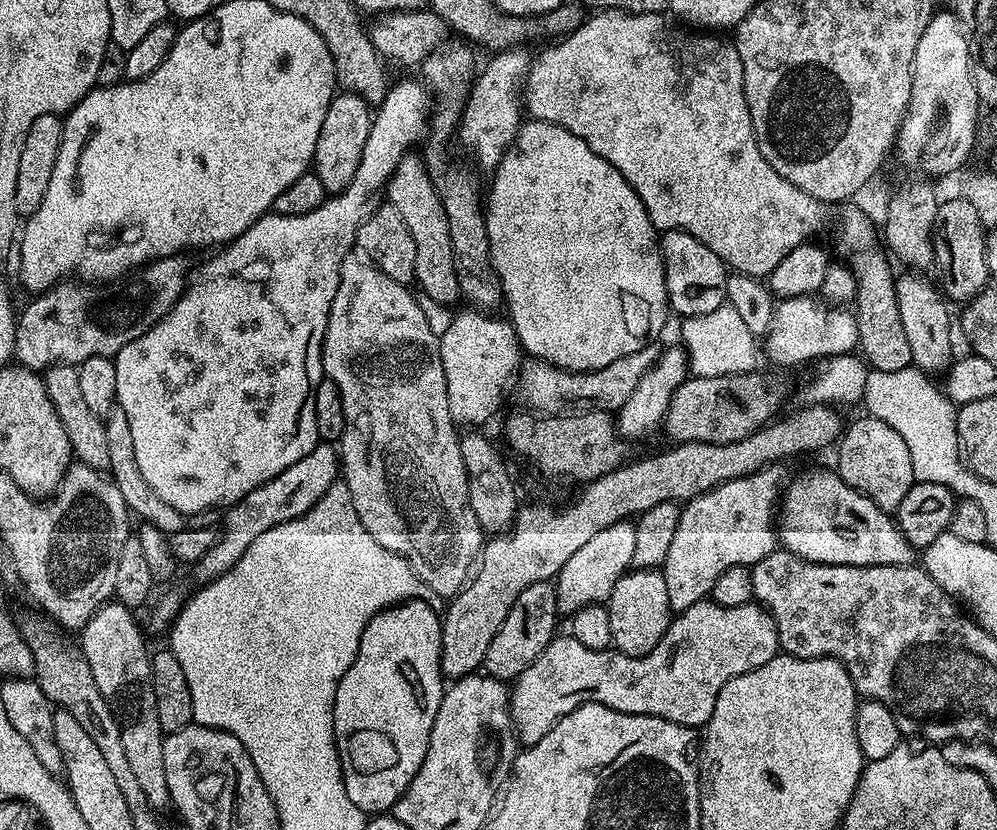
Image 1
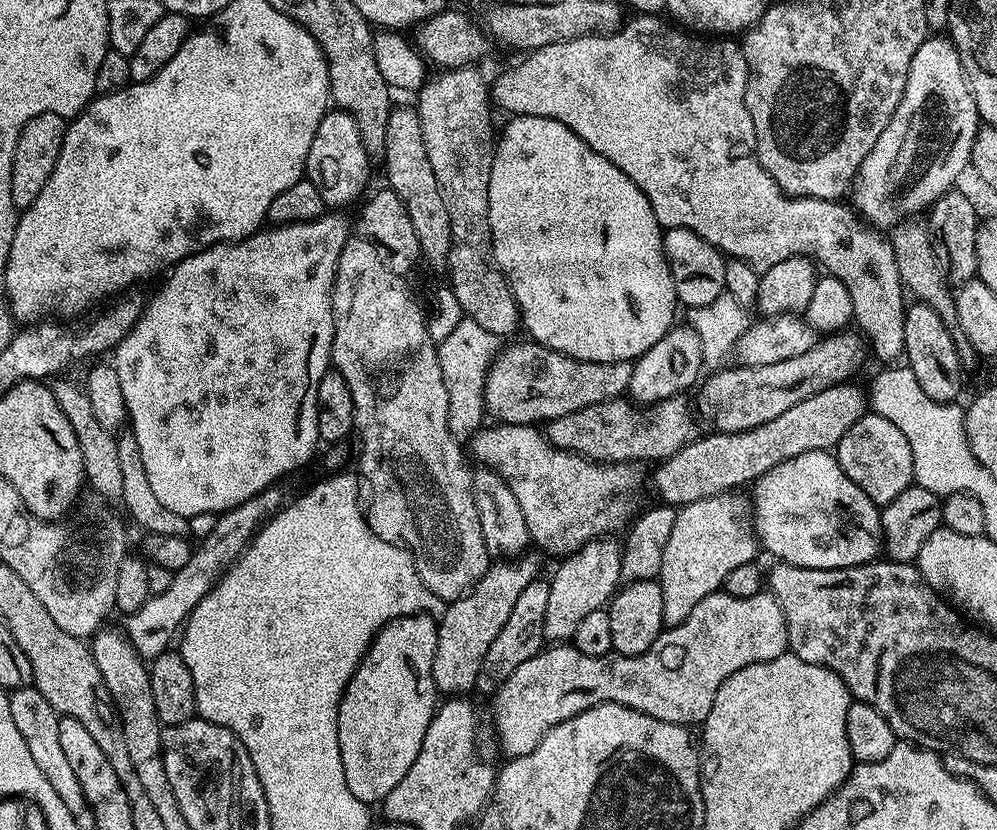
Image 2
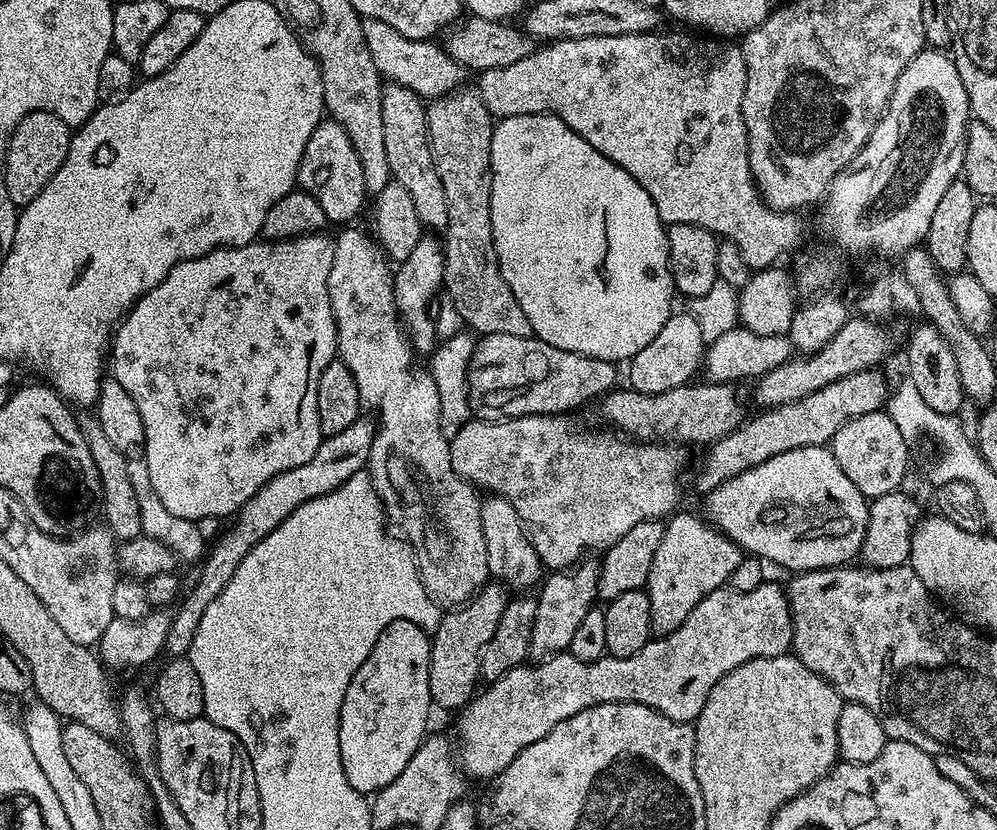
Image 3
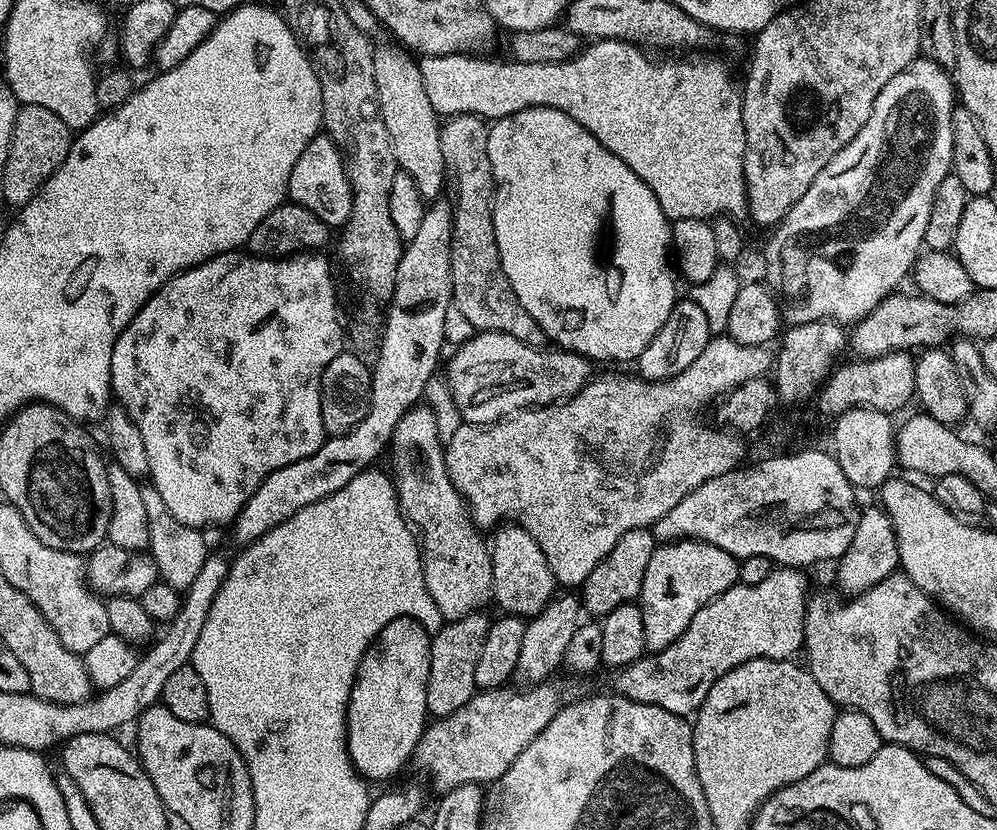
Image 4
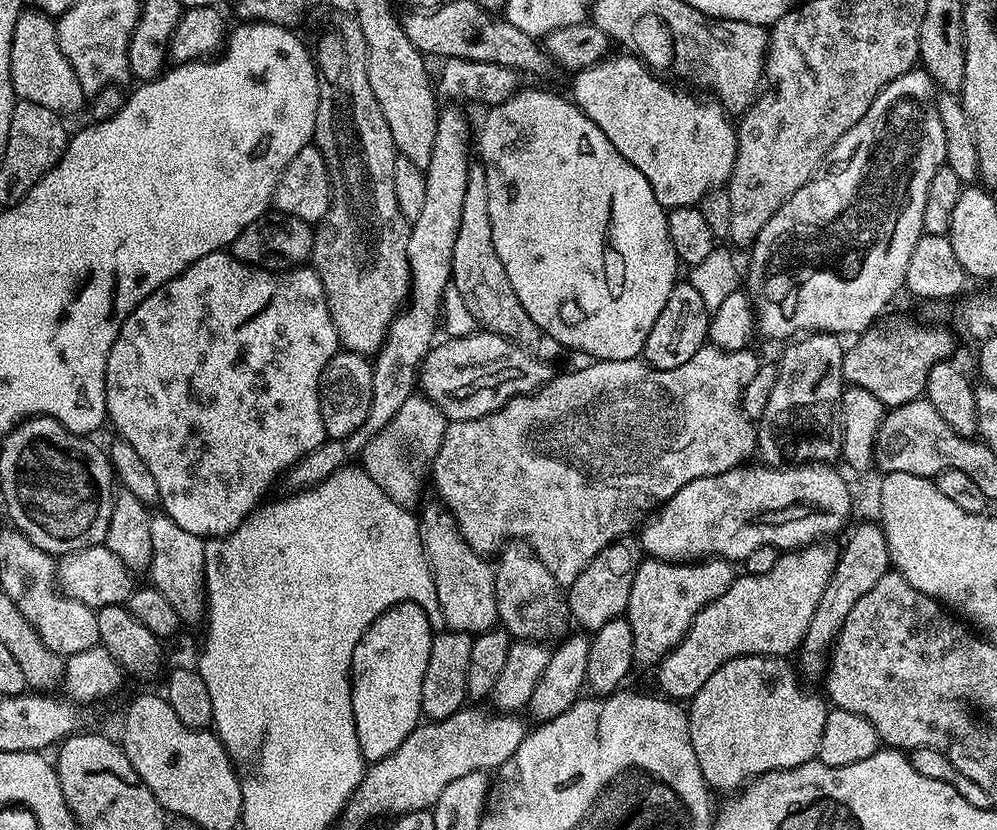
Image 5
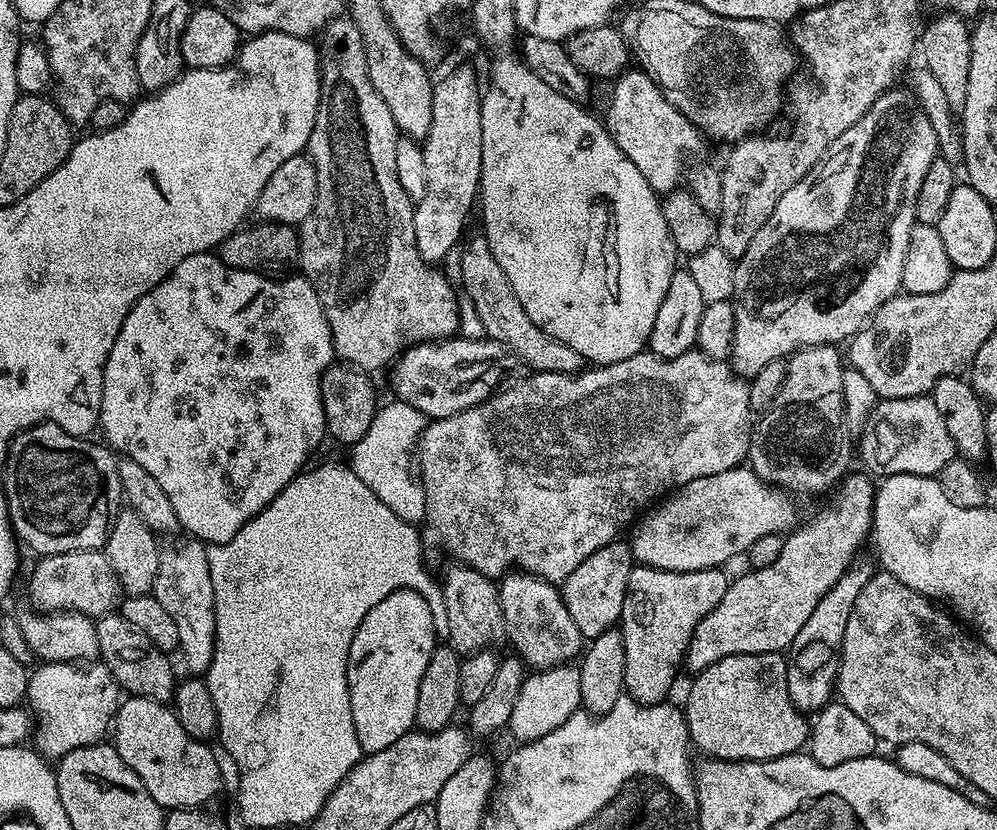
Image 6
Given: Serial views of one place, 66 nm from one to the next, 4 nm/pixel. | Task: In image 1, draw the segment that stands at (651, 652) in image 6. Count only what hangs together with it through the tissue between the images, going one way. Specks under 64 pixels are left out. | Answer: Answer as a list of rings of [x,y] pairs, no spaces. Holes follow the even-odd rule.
[[[769,466],[760,472],[720,484],[714,490],[687,501],[680,509],[678,530],[674,530],[674,542],[670,542],[670,554],[666,554],[662,571],[666,578],[666,594],[670,594],[673,613],[685,612],[694,602],[705,599],[711,593],[714,582],[722,570],[730,566],[751,566],[766,558],[778,548],[778,501],[785,483],[783,467]]]

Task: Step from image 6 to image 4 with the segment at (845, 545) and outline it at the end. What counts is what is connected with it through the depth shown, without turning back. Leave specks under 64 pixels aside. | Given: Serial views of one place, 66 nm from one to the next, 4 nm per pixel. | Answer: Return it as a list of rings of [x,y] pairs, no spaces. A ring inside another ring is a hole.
[[[776,566],[770,578],[754,586],[737,582],[733,588],[702,606],[702,610],[694,614],[690,626],[686,626],[684,633],[673,644],[660,652],[645,654],[633,664],[619,669],[615,673],[615,691],[634,702],[662,706],[662,710],[670,710],[670,714],[688,718],[702,706],[716,679],[742,662],[758,658],[786,660],[795,657],[795,652],[799,653],[804,647],[804,611],[808,609],[809,602],[808,580],[804,574],[799,568]]]

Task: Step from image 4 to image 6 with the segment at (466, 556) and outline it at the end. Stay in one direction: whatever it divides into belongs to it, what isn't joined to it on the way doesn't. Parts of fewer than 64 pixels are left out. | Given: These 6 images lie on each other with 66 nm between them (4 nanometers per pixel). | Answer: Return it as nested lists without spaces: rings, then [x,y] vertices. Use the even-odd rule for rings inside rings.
[[[457,563],[442,579],[444,601],[446,602],[446,618],[450,621],[450,630],[446,640],[457,653],[467,654],[481,650],[492,650],[495,644],[504,644],[504,619],[500,594],[493,577],[483,576],[478,570],[466,564]]]

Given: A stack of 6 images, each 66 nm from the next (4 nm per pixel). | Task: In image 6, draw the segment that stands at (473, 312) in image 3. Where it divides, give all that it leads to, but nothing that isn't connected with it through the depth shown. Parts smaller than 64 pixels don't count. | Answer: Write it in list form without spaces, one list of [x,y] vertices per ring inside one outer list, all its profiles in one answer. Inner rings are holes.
[[[482,234],[470,236],[463,241],[459,249],[460,280],[464,283],[463,291],[473,300],[474,309],[482,320],[485,337],[495,340],[497,344],[503,344],[519,363],[521,360],[532,372],[575,376],[576,373],[585,371],[586,361],[582,358],[582,354],[578,354],[578,350],[558,342],[558,338],[550,338],[546,330],[530,322],[522,302],[518,302],[518,294],[514,294],[506,274],[502,274],[502,266],[498,266],[498,258],[494,258],[488,239]]]

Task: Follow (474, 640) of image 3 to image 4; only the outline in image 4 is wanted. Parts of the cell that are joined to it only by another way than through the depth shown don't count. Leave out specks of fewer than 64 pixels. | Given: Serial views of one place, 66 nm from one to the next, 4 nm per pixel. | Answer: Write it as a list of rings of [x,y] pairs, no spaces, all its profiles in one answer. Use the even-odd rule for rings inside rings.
[[[478,611],[457,620],[449,620],[431,637],[426,706],[433,717],[448,716],[458,706],[466,706],[466,702],[470,702],[472,695],[478,691],[474,682],[474,666],[490,623],[489,617],[484,615],[483,611]]]

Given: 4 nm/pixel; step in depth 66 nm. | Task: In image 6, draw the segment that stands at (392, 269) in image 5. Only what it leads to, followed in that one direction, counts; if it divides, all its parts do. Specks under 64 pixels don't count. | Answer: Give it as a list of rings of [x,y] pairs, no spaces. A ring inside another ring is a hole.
[[[347,18],[331,20],[319,33],[318,51],[320,54],[320,105],[318,114],[314,118],[314,130],[310,134],[306,149],[306,155],[312,161],[316,171],[318,190],[316,191],[314,210],[310,210],[310,214],[298,226],[300,234],[298,268],[314,286],[314,290],[322,302],[322,310],[326,314],[326,322],[330,326],[332,335],[333,353],[343,363],[350,364],[354,368],[373,370],[372,368],[380,368],[383,364],[391,365],[393,360],[401,355],[402,349],[413,342],[436,342],[455,337],[460,331],[458,292],[457,289],[452,289],[451,282],[436,269],[439,267],[429,266],[421,258],[420,252],[416,248],[416,239],[414,238],[416,209],[414,201],[406,194],[406,190],[402,190],[402,182],[398,182],[398,165],[396,155],[394,155],[394,150],[402,137],[396,130],[394,118],[390,118],[390,109],[386,106],[386,102],[382,102],[378,90],[374,90],[374,86],[370,82],[370,74],[366,70],[366,50],[362,42],[362,34],[358,34],[358,26],[354,26],[354,22]]]

